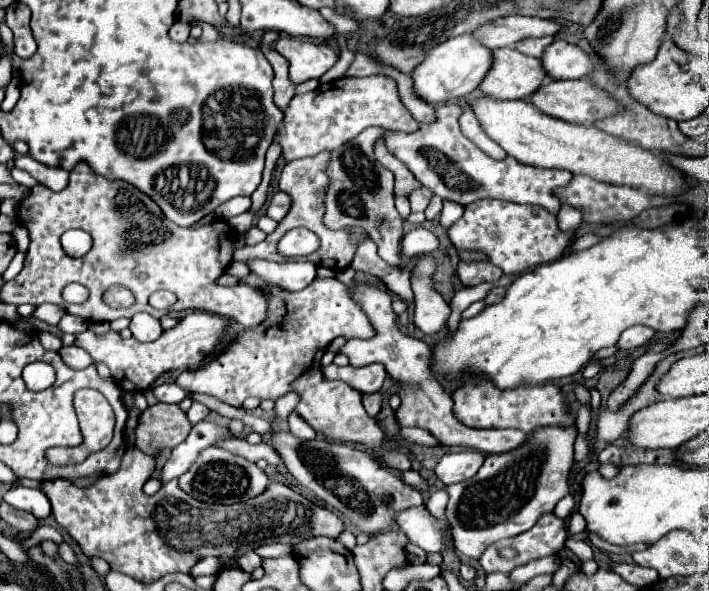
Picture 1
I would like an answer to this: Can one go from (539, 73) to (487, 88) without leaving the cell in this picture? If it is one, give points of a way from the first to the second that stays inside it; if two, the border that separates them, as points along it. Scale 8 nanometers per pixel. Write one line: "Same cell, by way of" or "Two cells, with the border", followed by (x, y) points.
Same cell, by way of (513, 78)

